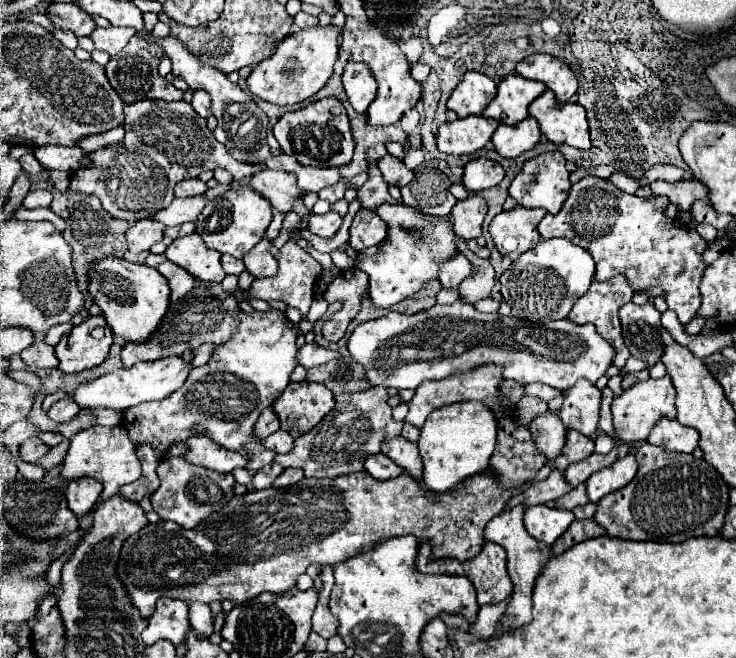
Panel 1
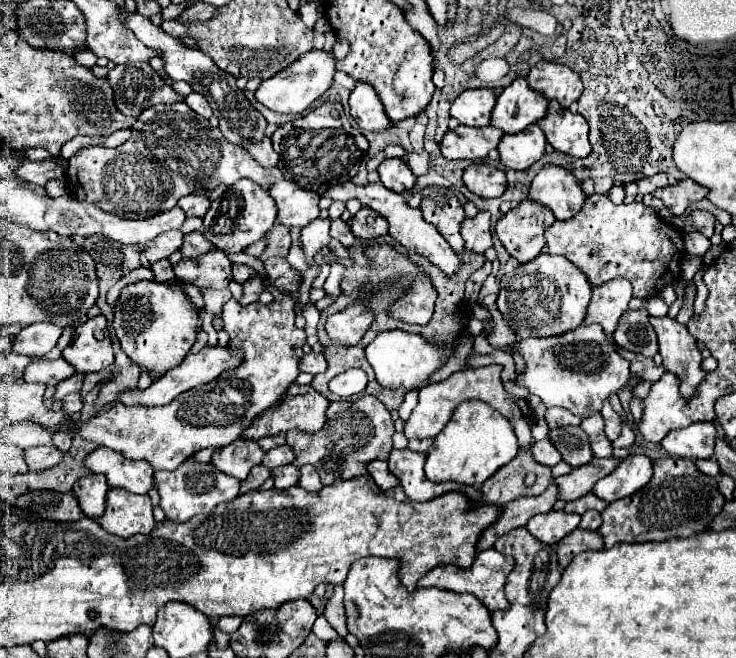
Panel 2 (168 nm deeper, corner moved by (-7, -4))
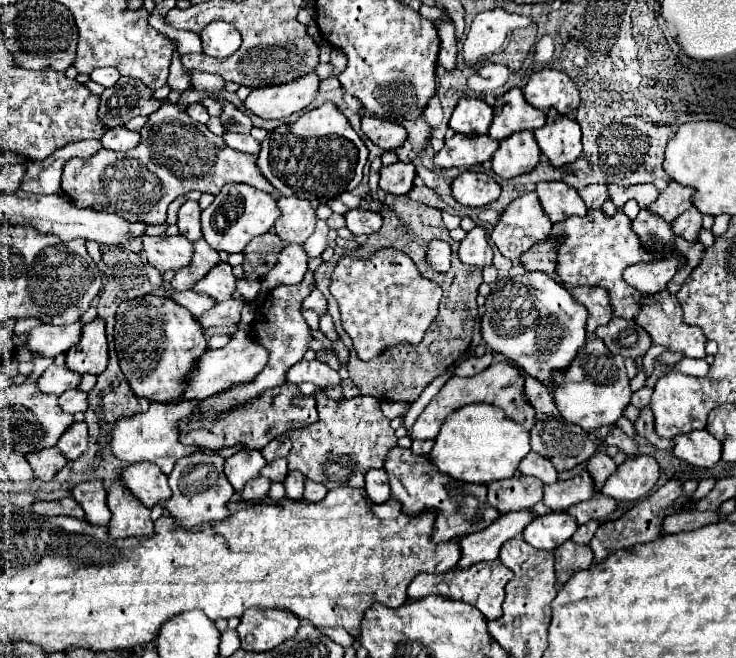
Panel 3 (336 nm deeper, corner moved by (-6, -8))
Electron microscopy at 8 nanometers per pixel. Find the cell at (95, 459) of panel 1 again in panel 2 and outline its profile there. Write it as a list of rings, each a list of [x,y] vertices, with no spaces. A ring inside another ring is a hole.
[[[95,447],[83,459],[91,473],[103,473],[109,487],[121,487],[131,493],[147,493],[153,487],[153,469],[147,461],[131,461],[109,447]]]

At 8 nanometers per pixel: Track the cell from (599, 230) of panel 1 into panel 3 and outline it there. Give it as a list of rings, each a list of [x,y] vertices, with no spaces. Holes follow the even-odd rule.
[[[590,209],[584,217],[568,217],[562,223],[556,223],[552,235],[560,235],[558,249],[558,277],[568,285],[596,285],[604,287],[610,295],[612,313],[622,319],[634,319],[636,311],[640,311],[638,301],[642,295],[624,283],[622,271],[634,263],[650,261],[652,255],[646,253],[630,227],[630,219],[618,211],[614,217],[606,217],[600,209]]]

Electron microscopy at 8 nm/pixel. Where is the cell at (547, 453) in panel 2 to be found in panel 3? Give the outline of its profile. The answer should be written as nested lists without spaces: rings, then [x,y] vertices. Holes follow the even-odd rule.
[[[528,453],[526,459],[520,463],[518,471],[528,477],[538,477],[542,483],[556,483],[558,481],[558,473],[556,473],[554,465],[536,453]]]

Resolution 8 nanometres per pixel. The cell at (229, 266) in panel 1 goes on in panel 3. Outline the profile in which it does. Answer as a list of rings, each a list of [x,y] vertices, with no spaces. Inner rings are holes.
[[[237,279],[236,290],[242,295],[247,303],[255,300],[260,292],[261,283],[259,280]]]

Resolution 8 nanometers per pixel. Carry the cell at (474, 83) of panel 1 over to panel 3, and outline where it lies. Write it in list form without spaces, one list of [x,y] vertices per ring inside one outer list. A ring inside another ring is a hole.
[[[464,97],[456,105],[448,125],[456,133],[482,135],[490,129],[490,123],[492,123],[492,107],[482,99],[466,99]]]

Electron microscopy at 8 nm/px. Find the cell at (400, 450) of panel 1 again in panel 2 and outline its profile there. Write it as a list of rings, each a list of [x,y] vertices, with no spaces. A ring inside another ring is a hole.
[[[393,449],[389,453],[387,463],[389,463],[389,471],[399,479],[407,497],[413,501],[429,501],[447,491],[463,491],[475,503],[479,501],[479,491],[473,487],[455,485],[455,483],[431,483],[423,471],[425,453],[417,453],[411,449]]]

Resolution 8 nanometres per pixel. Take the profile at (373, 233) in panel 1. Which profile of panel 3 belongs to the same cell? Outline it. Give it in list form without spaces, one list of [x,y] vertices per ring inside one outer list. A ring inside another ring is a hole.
[[[350,209],[346,215],[346,227],[354,235],[372,235],[382,227],[382,217],[376,215],[376,211],[368,209]]]

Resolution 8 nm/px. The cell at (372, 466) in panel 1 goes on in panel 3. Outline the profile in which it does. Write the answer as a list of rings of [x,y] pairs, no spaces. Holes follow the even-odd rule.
[[[370,469],[366,473],[364,491],[372,503],[384,503],[390,497],[390,485],[388,485],[386,471],[384,469]]]

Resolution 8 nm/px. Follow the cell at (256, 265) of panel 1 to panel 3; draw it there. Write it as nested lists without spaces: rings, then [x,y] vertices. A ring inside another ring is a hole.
[[[228,299],[218,303],[216,307],[212,307],[210,311],[202,313],[202,317],[198,317],[198,323],[202,325],[202,329],[208,327],[224,327],[224,325],[234,325],[240,321],[240,311],[242,311],[244,303],[238,299]]]

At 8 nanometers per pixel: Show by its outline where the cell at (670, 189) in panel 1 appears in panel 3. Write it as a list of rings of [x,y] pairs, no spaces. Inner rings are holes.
[[[670,181],[668,187],[658,195],[658,199],[648,207],[648,211],[652,211],[654,215],[660,215],[662,219],[666,219],[670,223],[680,213],[684,213],[692,207],[692,203],[690,203],[692,193],[694,193],[692,187],[684,187],[676,181]]]

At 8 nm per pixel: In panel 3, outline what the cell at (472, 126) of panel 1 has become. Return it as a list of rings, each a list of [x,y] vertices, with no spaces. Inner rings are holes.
[[[456,133],[436,153],[434,161],[442,169],[470,167],[470,165],[488,161],[494,155],[496,149],[498,149],[498,141],[494,141],[488,135],[462,135],[462,133]]]

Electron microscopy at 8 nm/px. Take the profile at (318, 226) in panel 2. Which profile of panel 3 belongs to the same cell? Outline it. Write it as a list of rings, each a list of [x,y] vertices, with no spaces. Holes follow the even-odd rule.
[[[286,245],[278,255],[276,265],[260,279],[262,293],[268,295],[268,291],[272,291],[278,285],[298,285],[308,269],[306,261],[308,255],[302,249],[302,245]]]

